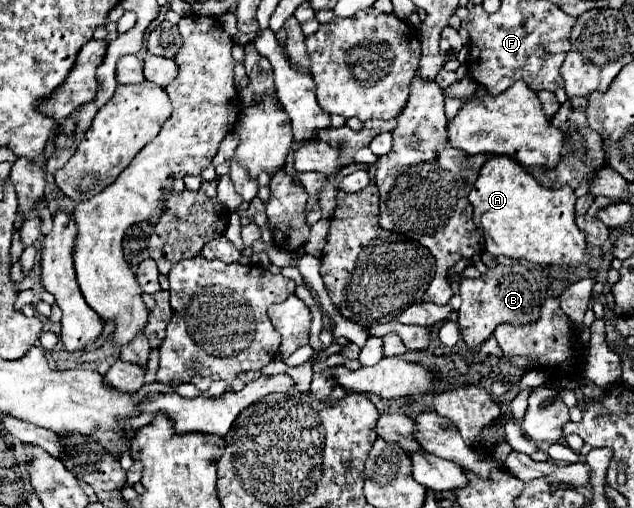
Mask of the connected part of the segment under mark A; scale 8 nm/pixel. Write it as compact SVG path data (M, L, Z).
M491 155L481 171L479 177L469 193L469 201L473 205L473 221L477 229L485 236L485 251L493 255L505 255L509 259L527 259L531 263L567 263L567 265L581 265L587 261L587 243L585 235L575 225L575 193L569 185L559 189L543 187L537 179L525 171L513 157L507 155Z

